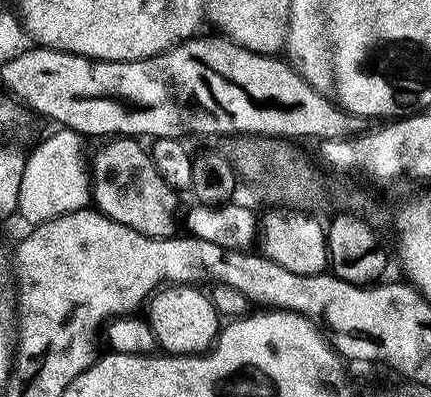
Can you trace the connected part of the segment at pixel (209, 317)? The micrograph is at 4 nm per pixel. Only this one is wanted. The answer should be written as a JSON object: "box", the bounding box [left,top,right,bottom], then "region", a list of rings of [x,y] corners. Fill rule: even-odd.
{"box":[145,285,221,355],"region":[[[167,285],[156,290],[145,307],[145,318],[155,334],[156,344],[169,355],[197,355],[215,342],[221,316],[211,303],[210,294],[203,295],[195,285]]]}

